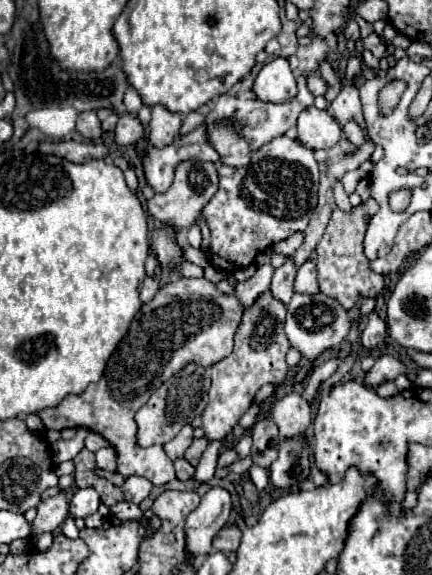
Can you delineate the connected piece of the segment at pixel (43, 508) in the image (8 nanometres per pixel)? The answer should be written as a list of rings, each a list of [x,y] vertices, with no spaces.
[[[60,491],[58,495],[48,497],[38,505],[32,535],[44,533],[44,531],[54,533],[64,523],[66,517],[68,517],[68,499],[66,499],[66,491]]]

